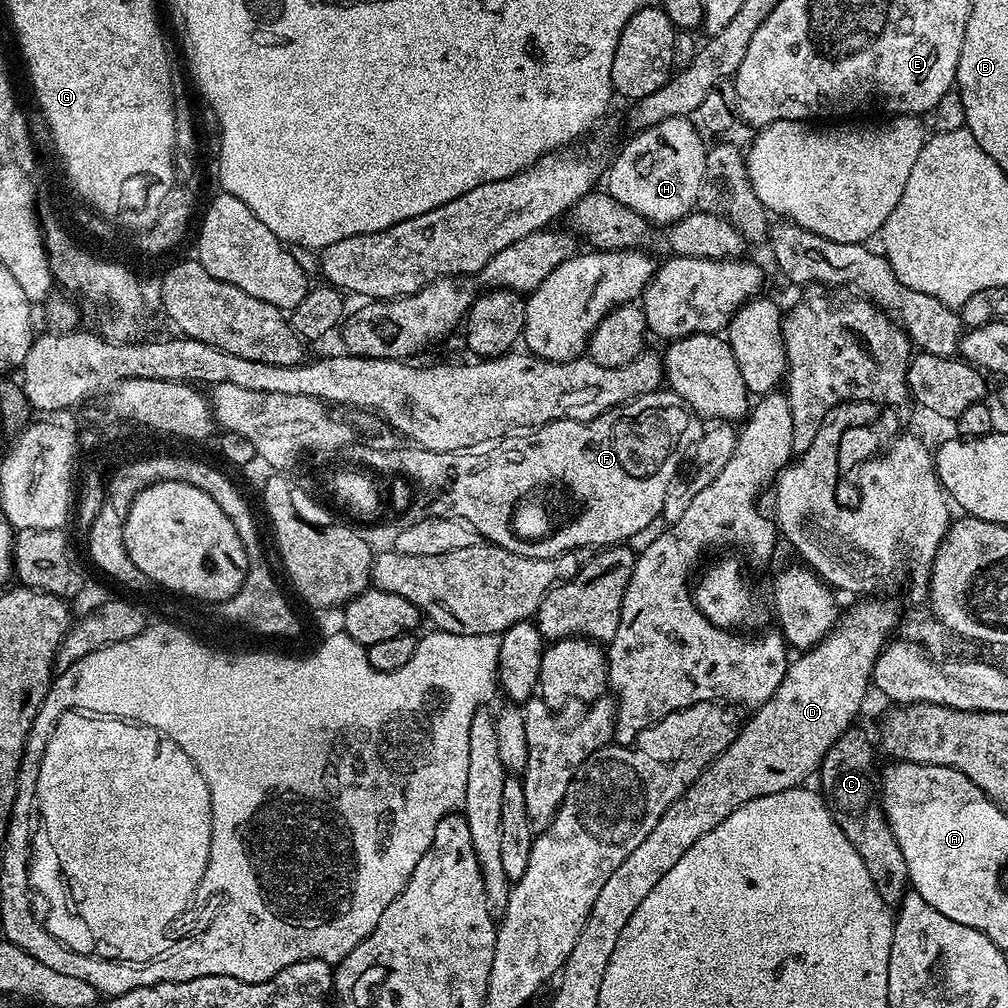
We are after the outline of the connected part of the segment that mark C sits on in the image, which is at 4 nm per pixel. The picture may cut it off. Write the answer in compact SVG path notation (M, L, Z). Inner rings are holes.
M856 726L849 728L838 738L838 742L834 742L834 746L830 746L818 769L818 791L834 822L838 822L838 830L850 838L850 846L854 846L862 862L866 862L866 870L874 882L874 890L878 890L878 898L889 906L899 906L910 891L906 858L902 858L902 850L898 850L898 838L894 838L884 816L884 807L880 805L877 749L874 744L872 749L867 734L858 729Z

